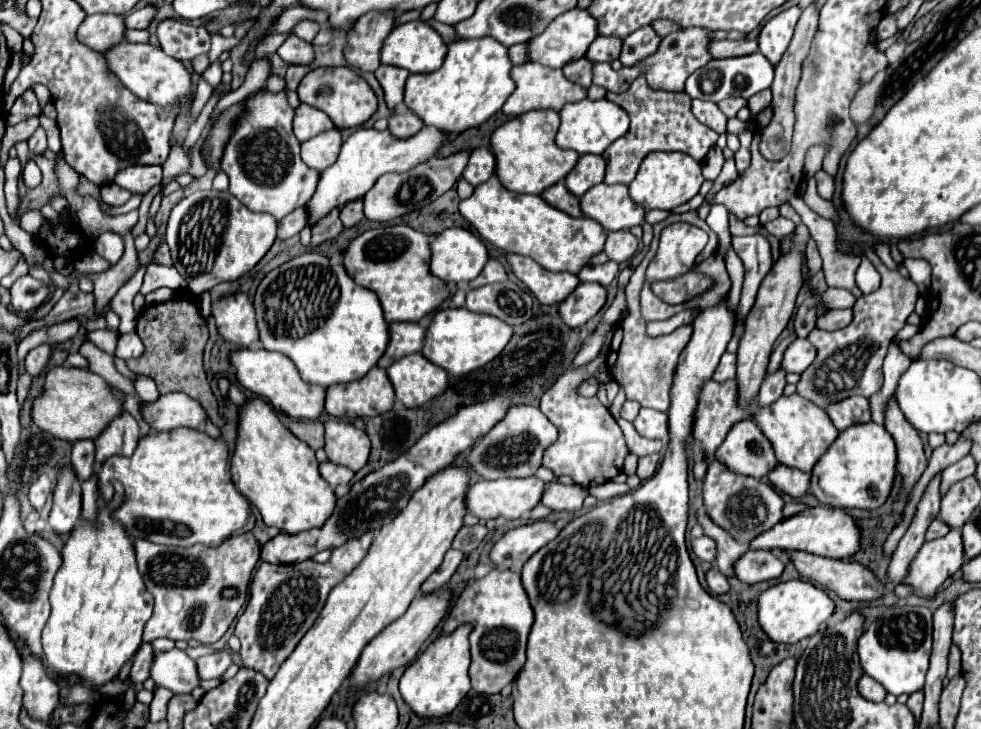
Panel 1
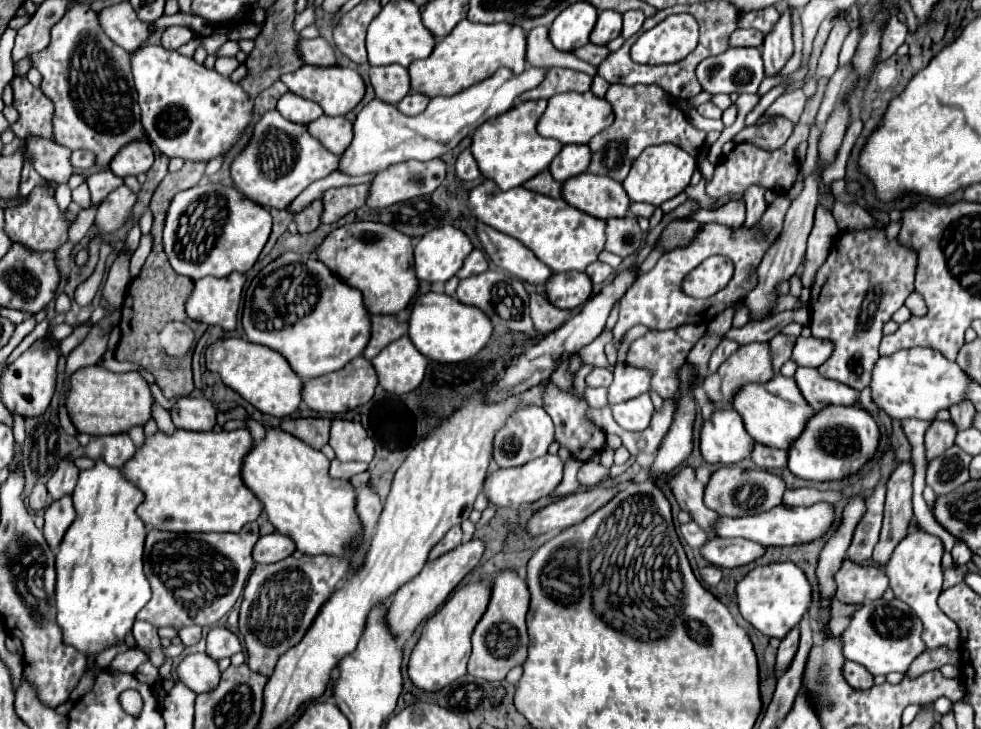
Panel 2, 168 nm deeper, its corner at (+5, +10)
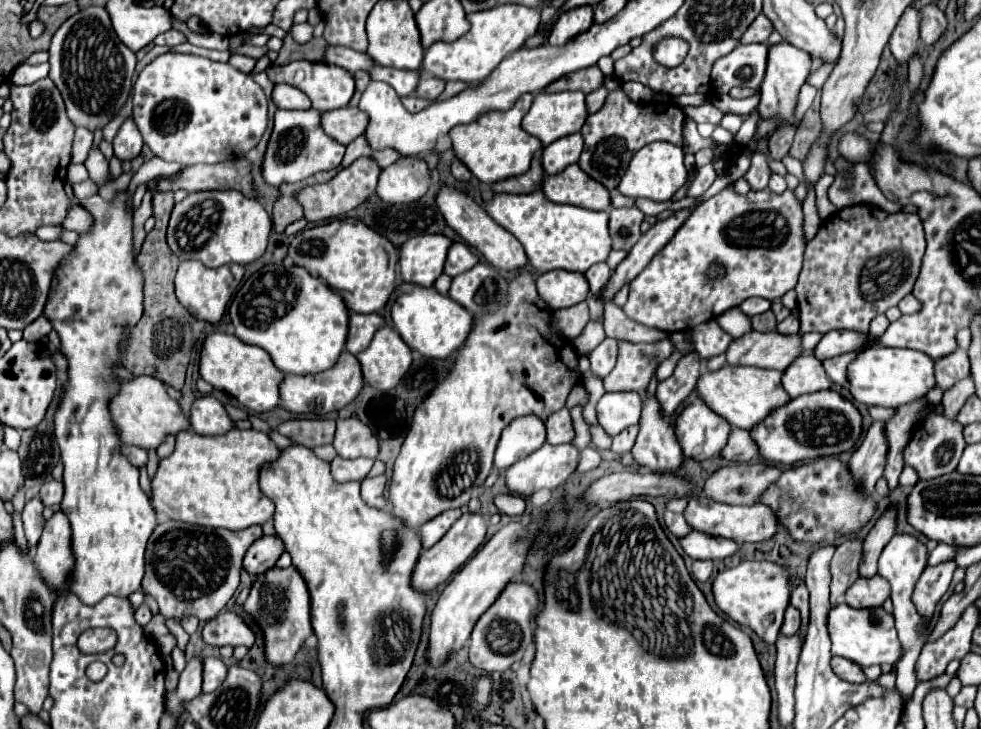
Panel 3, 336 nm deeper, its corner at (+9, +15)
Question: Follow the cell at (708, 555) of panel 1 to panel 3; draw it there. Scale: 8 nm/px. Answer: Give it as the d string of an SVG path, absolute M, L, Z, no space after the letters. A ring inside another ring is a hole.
M666 511L666 513L664 513L664 525L666 525L666 529L668 529L670 533L674 533L676 537L684 537L684 535L690 531L690 527L688 527L686 521L684 521L684 515L672 513L672 511Z

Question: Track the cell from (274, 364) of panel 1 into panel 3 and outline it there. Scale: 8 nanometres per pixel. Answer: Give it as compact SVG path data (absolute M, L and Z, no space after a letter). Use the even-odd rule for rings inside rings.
M226 333L208 335L202 343L198 371L200 371L200 377L206 383L210 383L214 389L232 395L240 405L244 405L256 413L270 411L280 403L278 385L280 385L284 373L276 371L272 359L268 357L268 353L264 349L242 343L236 335L226 335Z

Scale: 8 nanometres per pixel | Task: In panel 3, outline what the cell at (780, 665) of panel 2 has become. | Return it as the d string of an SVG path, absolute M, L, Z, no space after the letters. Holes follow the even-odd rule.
M792 605L786 609L786 617L784 617L784 623L782 623L782 633L784 635L794 635L798 629L800 629L800 611L796 611Z

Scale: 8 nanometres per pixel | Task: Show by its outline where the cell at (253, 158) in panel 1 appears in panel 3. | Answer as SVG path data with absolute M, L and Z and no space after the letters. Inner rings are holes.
M276 111L274 115L274 131L264 157L264 179L266 183L280 187L282 183L302 181L318 171L336 169L344 157L344 145L334 141L324 133L320 125L320 111Z

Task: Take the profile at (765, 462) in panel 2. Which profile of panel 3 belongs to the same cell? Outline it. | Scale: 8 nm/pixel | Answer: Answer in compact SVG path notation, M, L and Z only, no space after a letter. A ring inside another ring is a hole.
M732 429L724 449L720 451L720 457L724 457L726 461L734 461L734 463L748 463L758 457L758 449L754 441L750 439L748 431Z

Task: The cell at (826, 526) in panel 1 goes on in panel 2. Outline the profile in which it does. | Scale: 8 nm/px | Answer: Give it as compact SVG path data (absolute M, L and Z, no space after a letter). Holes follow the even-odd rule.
M816 502L806 508L790 508L790 506L776 506L758 516L744 516L744 518L720 518L716 532L722 538L746 538L758 542L762 546L794 546L794 544L808 544L818 538L824 538L834 522L834 506L828 502Z

